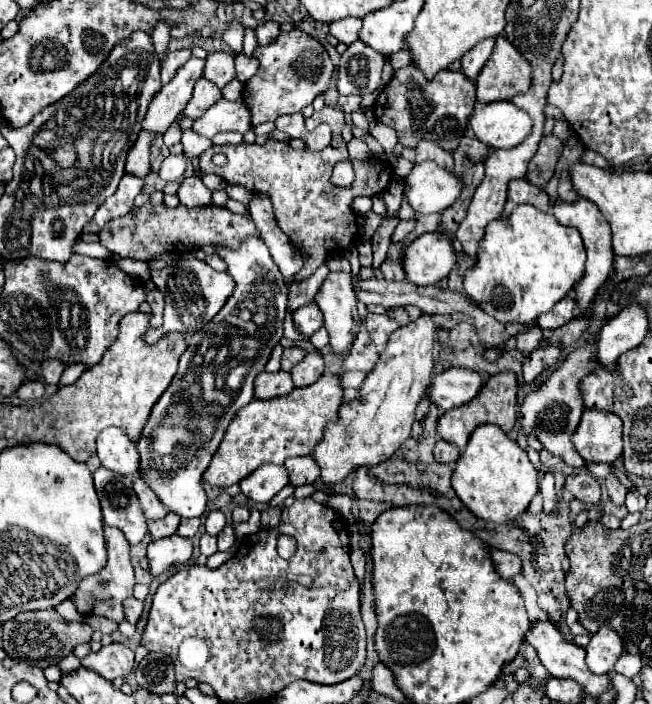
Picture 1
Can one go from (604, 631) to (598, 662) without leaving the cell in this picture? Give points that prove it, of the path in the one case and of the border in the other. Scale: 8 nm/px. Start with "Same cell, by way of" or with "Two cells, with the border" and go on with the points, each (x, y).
Same cell, by way of (599, 647)

